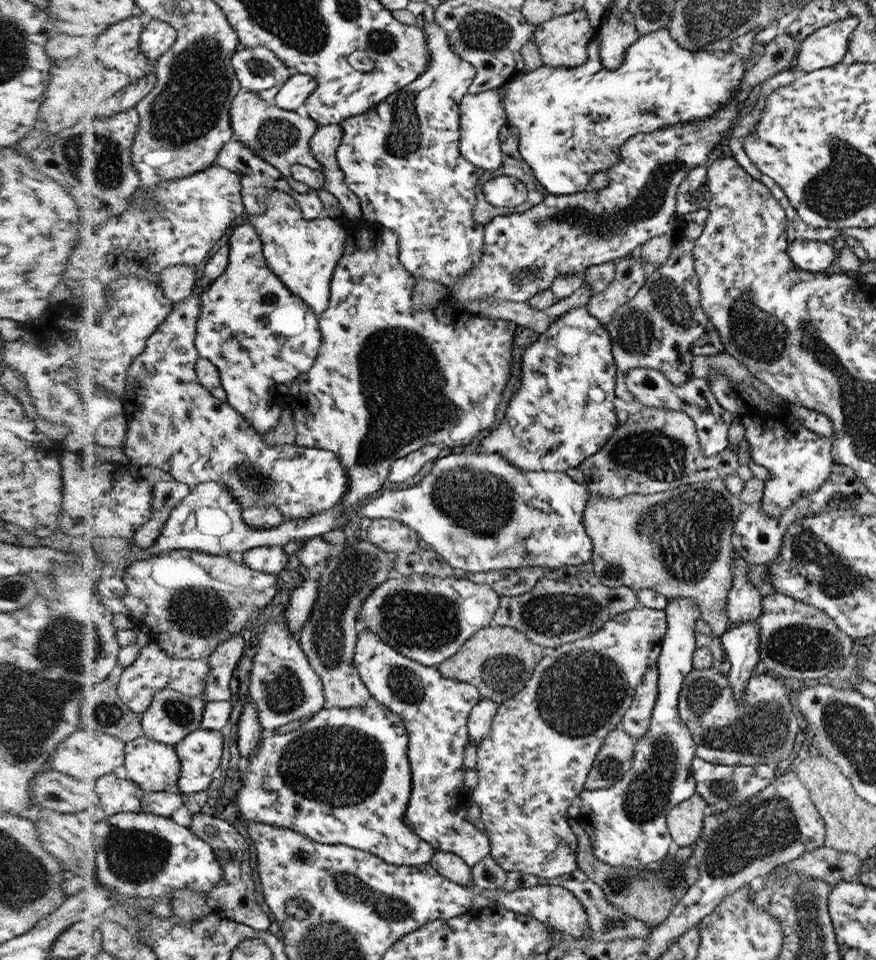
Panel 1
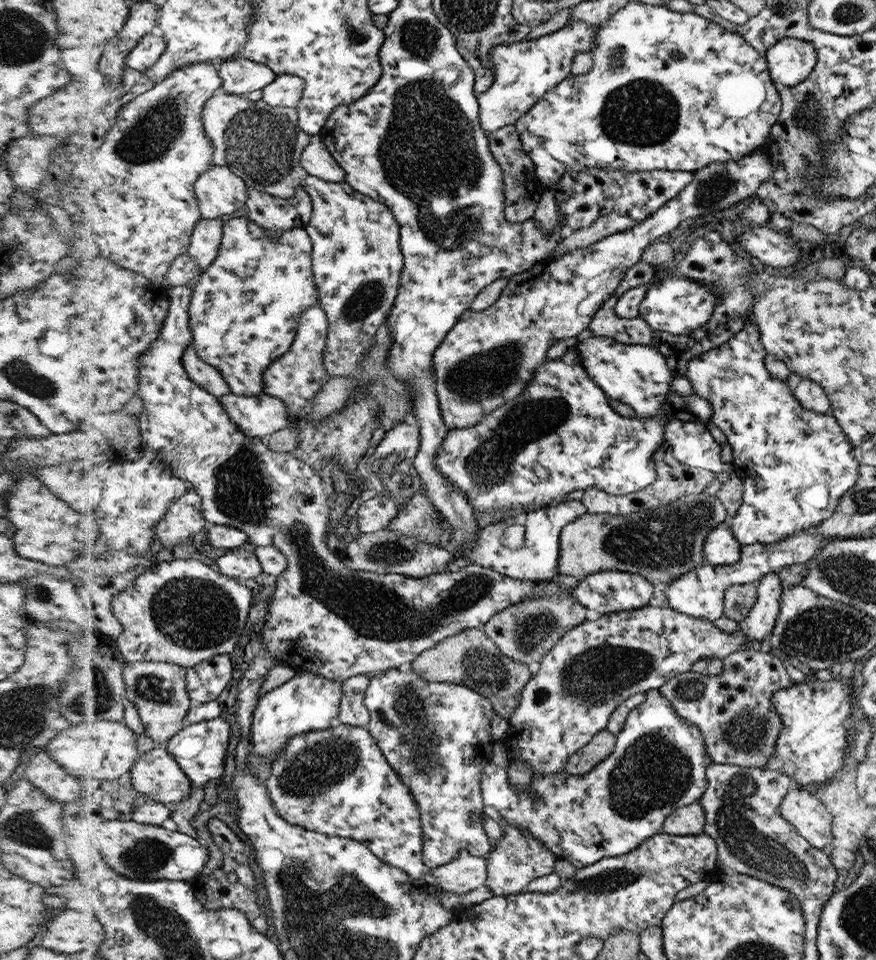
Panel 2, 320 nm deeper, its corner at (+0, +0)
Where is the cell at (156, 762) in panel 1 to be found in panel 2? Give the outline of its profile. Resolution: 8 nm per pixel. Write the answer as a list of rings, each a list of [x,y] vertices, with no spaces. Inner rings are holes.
[[[156,748],[144,755],[130,773],[136,790],[167,805],[178,804],[192,794],[193,782],[175,754]]]

